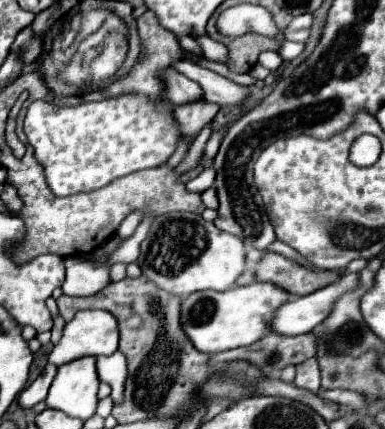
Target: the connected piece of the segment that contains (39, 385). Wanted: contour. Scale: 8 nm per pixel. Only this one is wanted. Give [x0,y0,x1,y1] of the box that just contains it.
[19,364,57,408]

